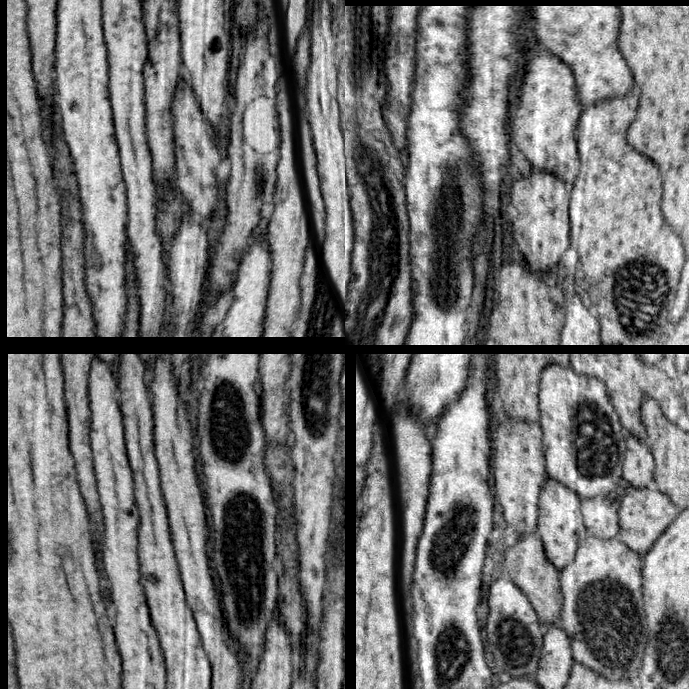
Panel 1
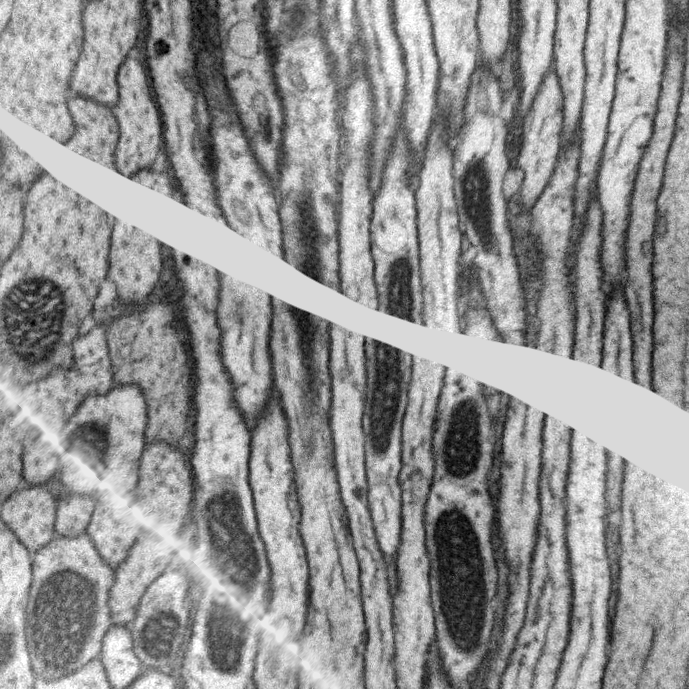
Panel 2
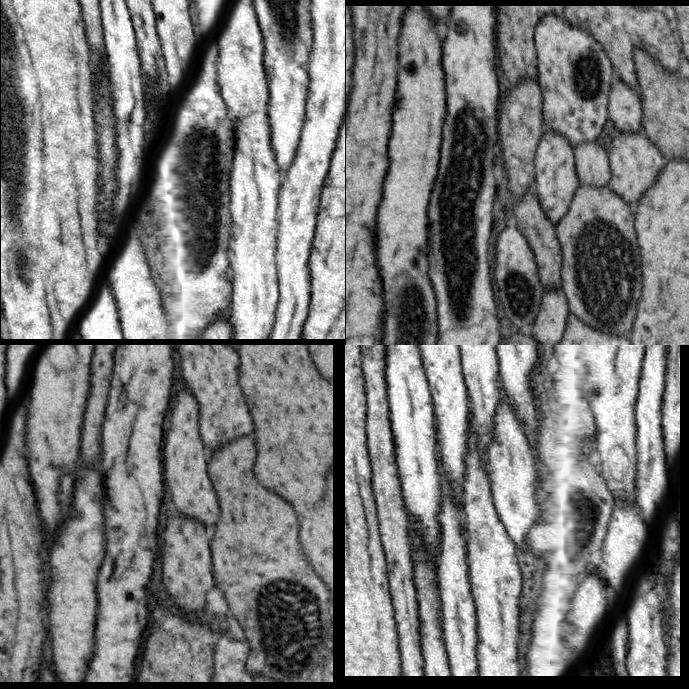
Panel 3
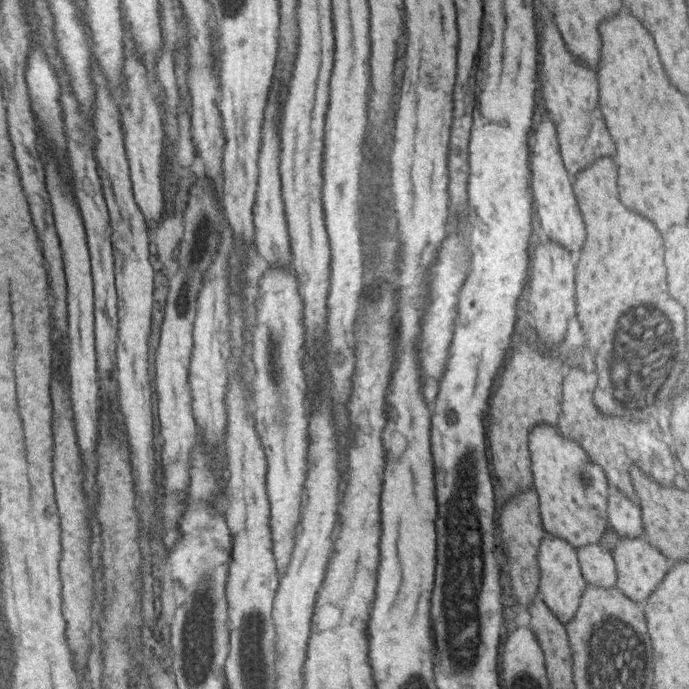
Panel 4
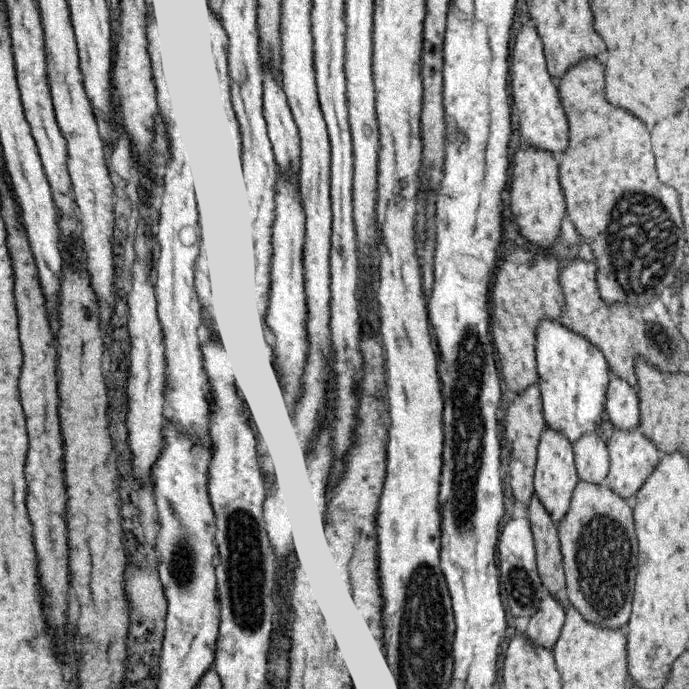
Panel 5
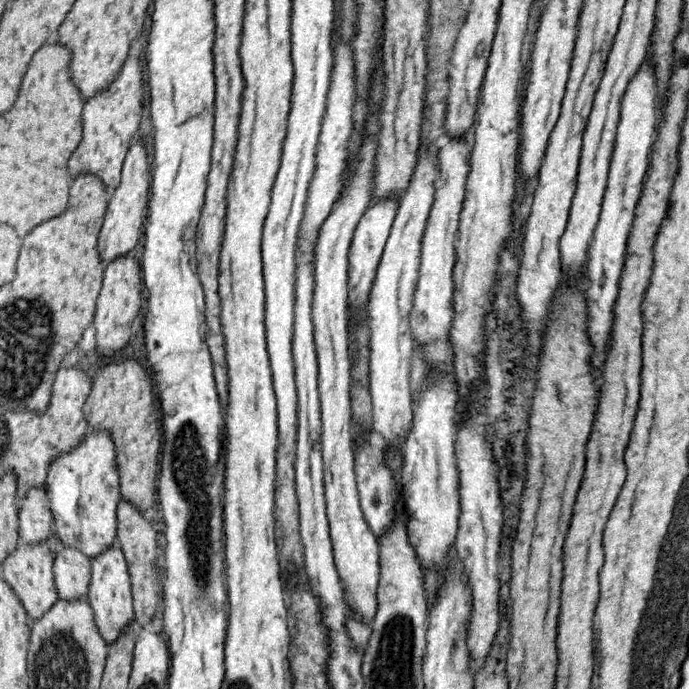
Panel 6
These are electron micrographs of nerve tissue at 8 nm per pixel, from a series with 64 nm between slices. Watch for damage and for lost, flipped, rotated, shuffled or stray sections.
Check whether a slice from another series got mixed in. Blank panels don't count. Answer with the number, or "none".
none

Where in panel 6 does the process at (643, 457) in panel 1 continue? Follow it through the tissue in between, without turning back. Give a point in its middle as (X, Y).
(35, 518)

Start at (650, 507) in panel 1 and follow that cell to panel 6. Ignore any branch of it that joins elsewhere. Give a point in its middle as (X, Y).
(31, 574)

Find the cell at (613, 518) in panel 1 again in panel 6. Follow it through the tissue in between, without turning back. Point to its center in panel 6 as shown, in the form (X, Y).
(72, 570)

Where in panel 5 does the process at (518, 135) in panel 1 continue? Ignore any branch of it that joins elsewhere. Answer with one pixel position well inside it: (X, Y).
(542, 123)

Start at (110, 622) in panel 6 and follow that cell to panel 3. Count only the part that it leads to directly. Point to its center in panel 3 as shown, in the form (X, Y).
(555, 178)

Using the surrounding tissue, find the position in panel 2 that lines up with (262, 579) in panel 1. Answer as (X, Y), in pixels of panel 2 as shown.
(445, 588)

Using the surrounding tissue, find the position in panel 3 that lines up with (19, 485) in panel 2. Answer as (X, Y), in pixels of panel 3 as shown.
(644, 123)

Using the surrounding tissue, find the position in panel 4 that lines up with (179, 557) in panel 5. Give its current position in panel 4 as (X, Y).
(194, 648)

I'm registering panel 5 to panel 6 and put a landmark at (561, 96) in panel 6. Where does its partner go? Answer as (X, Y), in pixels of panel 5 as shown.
(71, 0)

